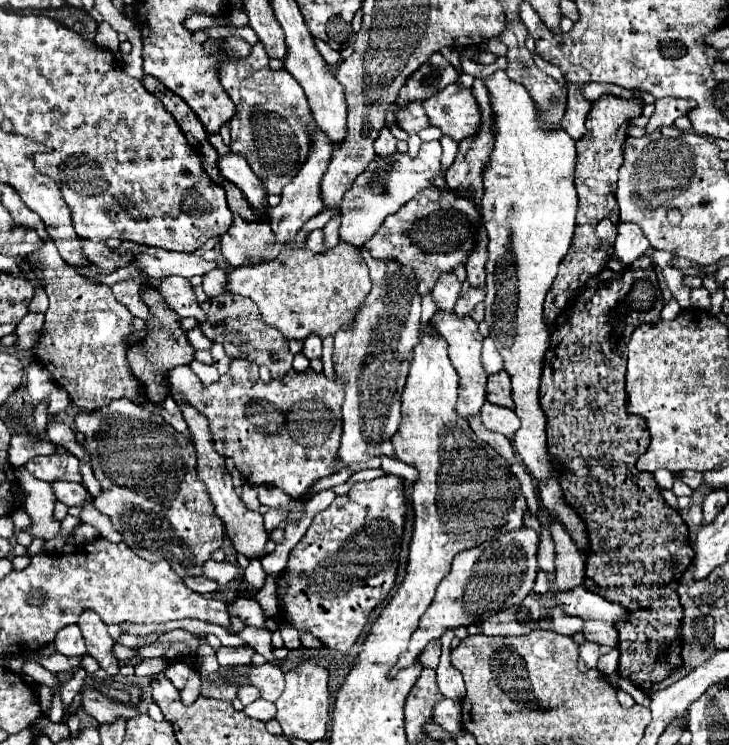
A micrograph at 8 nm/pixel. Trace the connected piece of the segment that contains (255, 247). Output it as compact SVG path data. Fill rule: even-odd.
M236 215L230 231L220 237L220 249L232 267L240 267L244 263L244 257L252 257L252 261L260 265L274 259L282 249L290 247L274 247L272 241L274 233L270 231L268 223L262 219L246 221Z

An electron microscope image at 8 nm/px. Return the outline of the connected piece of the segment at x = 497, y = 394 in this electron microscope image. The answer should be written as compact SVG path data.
M506 371L494 373L488 377L488 395L486 399L494 405L502 405L512 409L512 399L510 399L510 377Z

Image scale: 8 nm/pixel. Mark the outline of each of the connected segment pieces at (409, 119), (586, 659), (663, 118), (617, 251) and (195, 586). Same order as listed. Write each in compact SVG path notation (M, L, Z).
M410 103L410 107L392 107L392 111L396 115L396 125L406 133L418 133L420 129L430 127L420 103Z
M586 641L586 643L580 647L580 661L578 661L578 669L580 669L580 671L596 669L598 659L600 659L598 643L590 643L590 641Z
M664 97L664 99L656 99L656 113L650 117L646 131L652 133L660 127L670 127L674 125L674 121L682 115L686 115L686 111L690 111L690 107L694 107L694 103L690 103L690 99L678 99L678 97Z
M618 223L616 227L616 243L614 243L614 257L626 265L636 261L650 249L650 241L642 233L642 229L634 223Z
M196 577L196 579L186 579L186 585L196 591L196 593L216 593L218 591L218 583L208 579L208 577Z

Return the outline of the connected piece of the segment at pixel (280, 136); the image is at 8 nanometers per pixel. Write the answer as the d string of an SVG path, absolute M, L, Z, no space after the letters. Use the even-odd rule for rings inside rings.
M258 43L246 59L226 59L220 67L220 81L236 105L236 115L230 121L230 149L248 161L268 193L280 193L306 161L310 131L316 123L296 79L286 69L270 71L268 61L264 45Z

